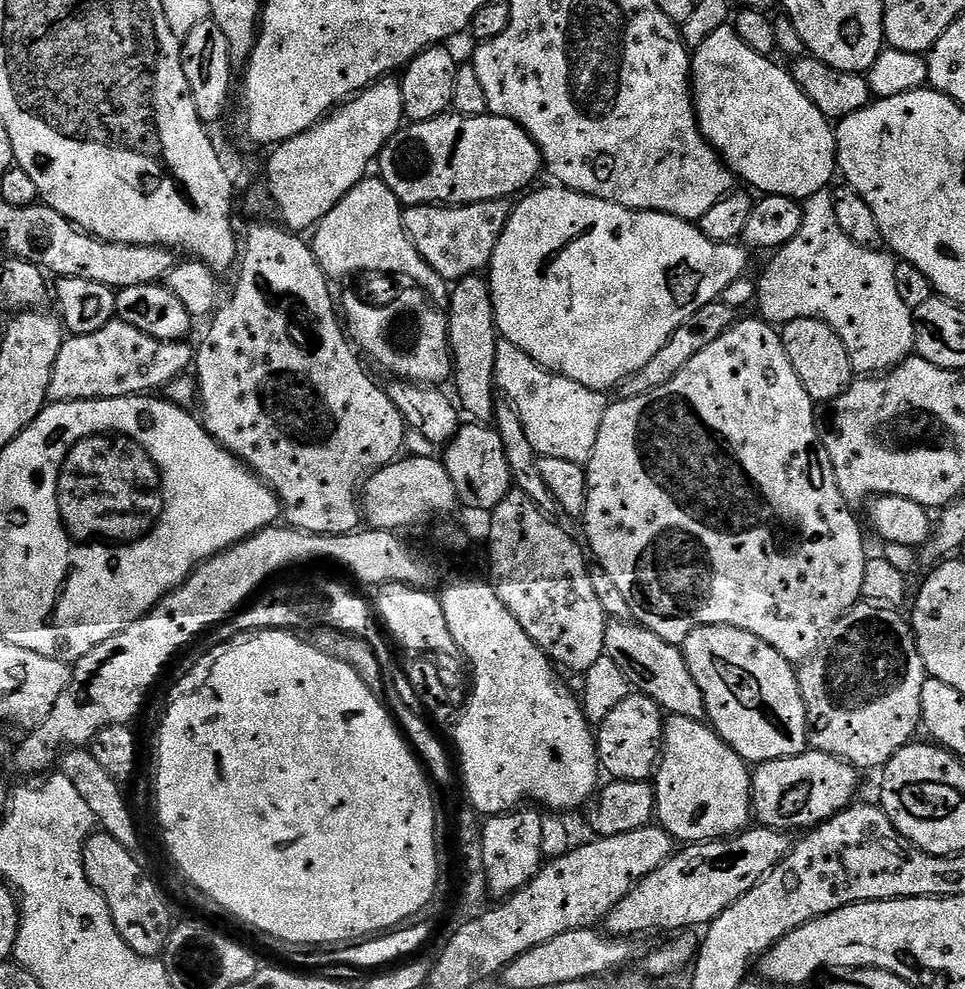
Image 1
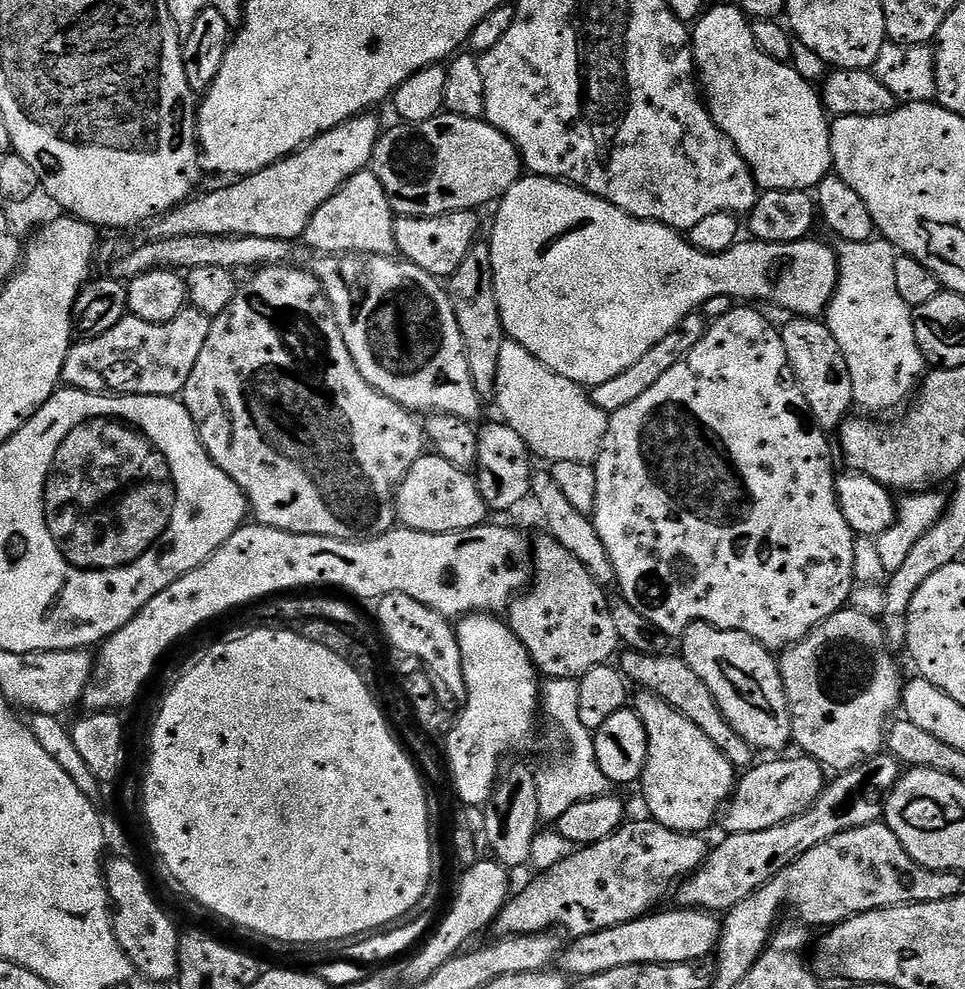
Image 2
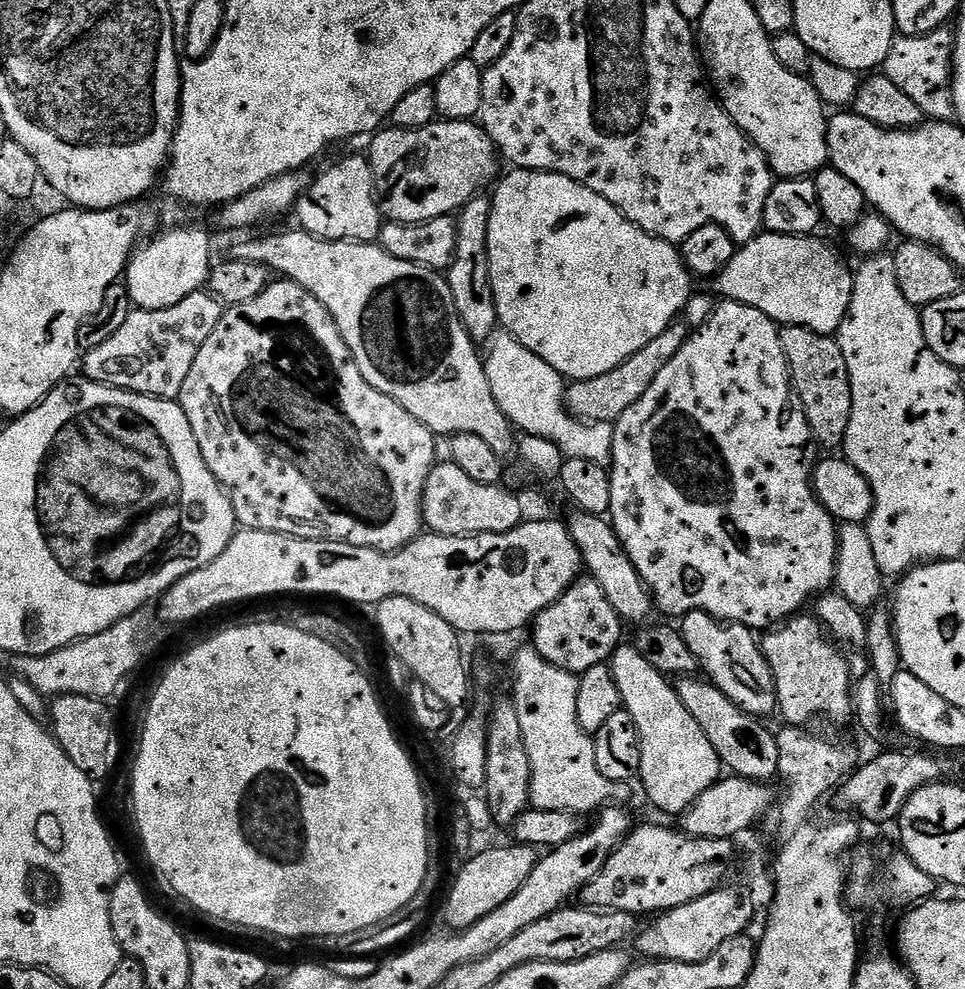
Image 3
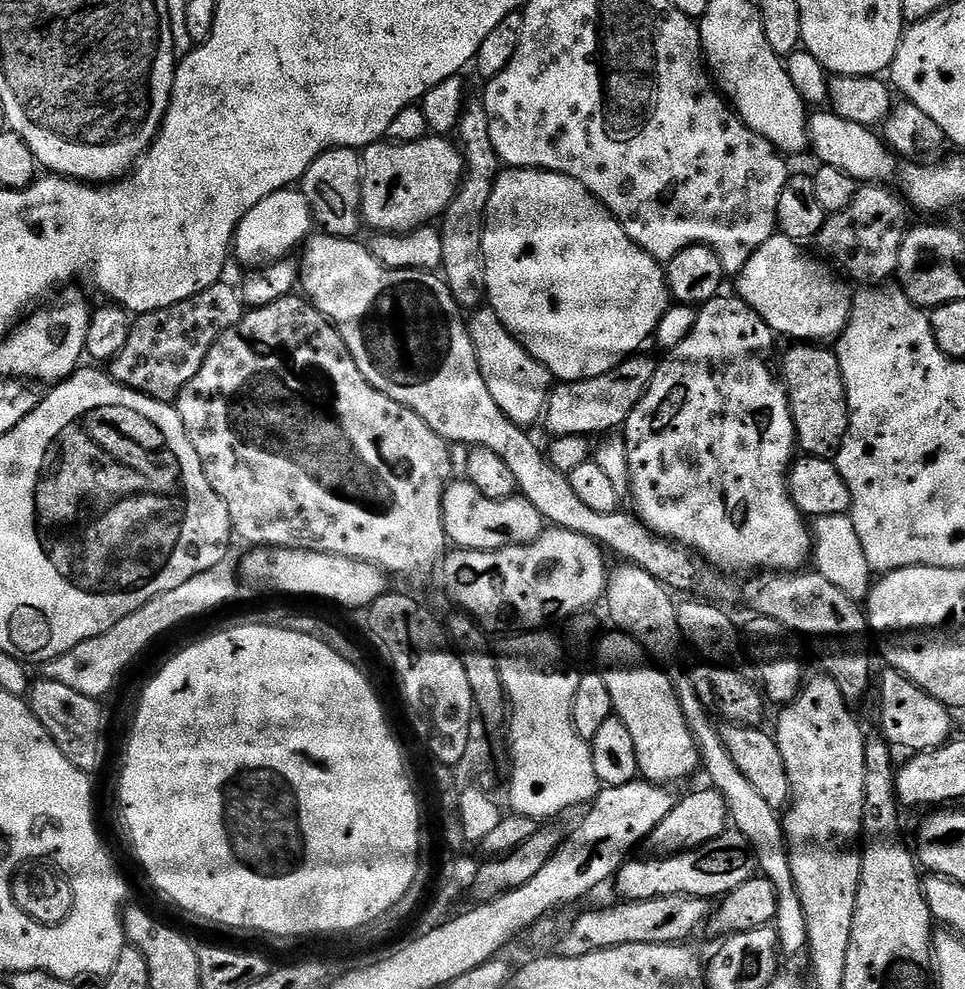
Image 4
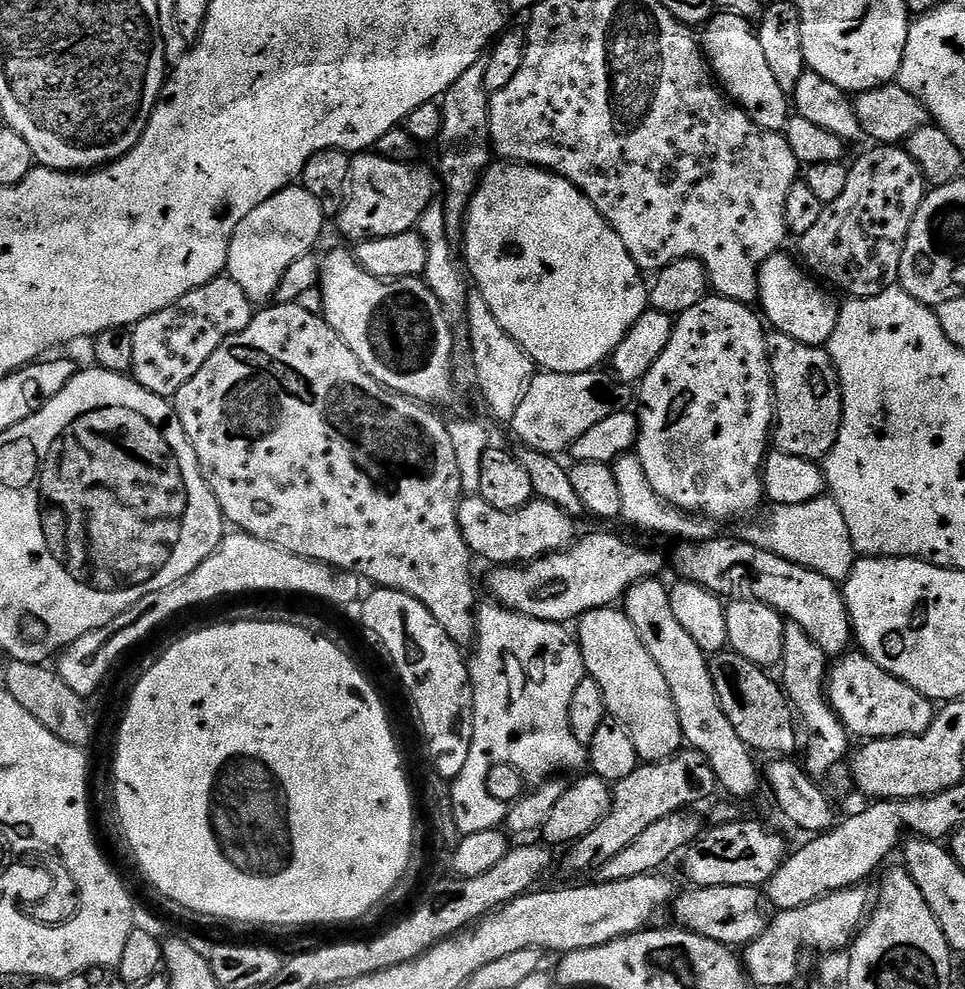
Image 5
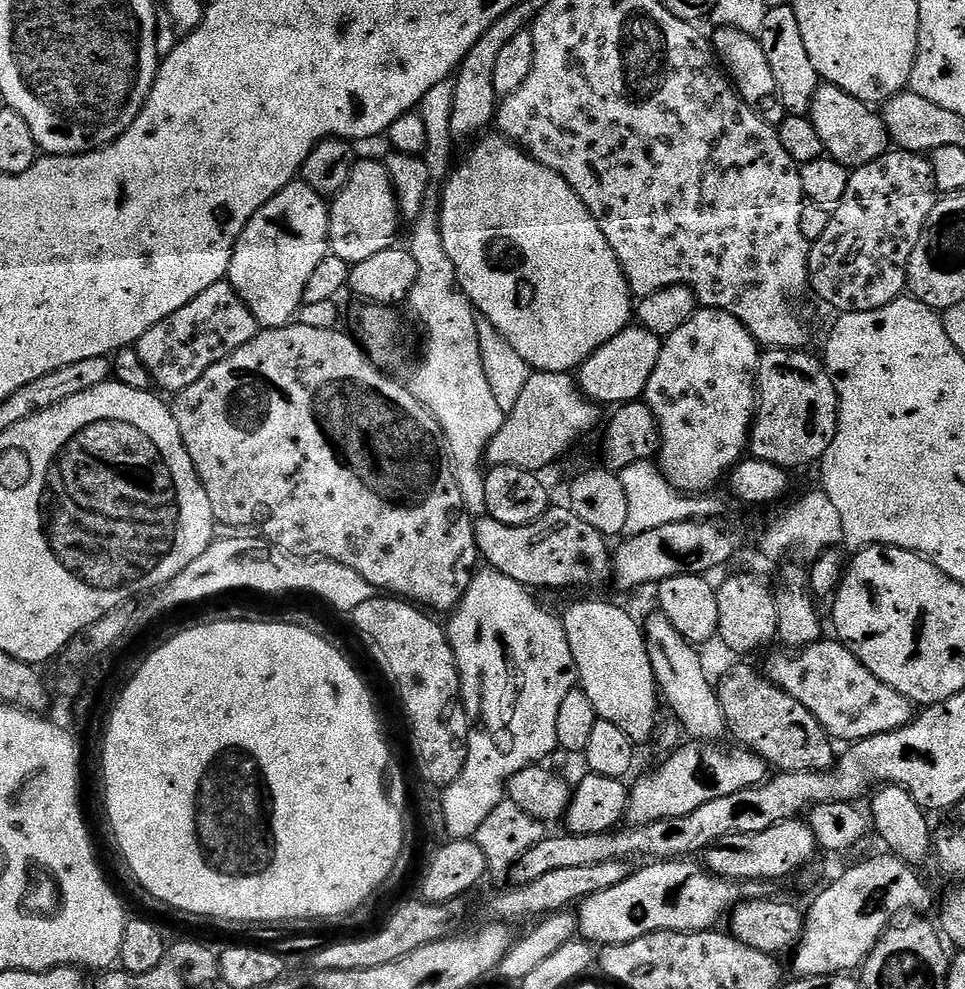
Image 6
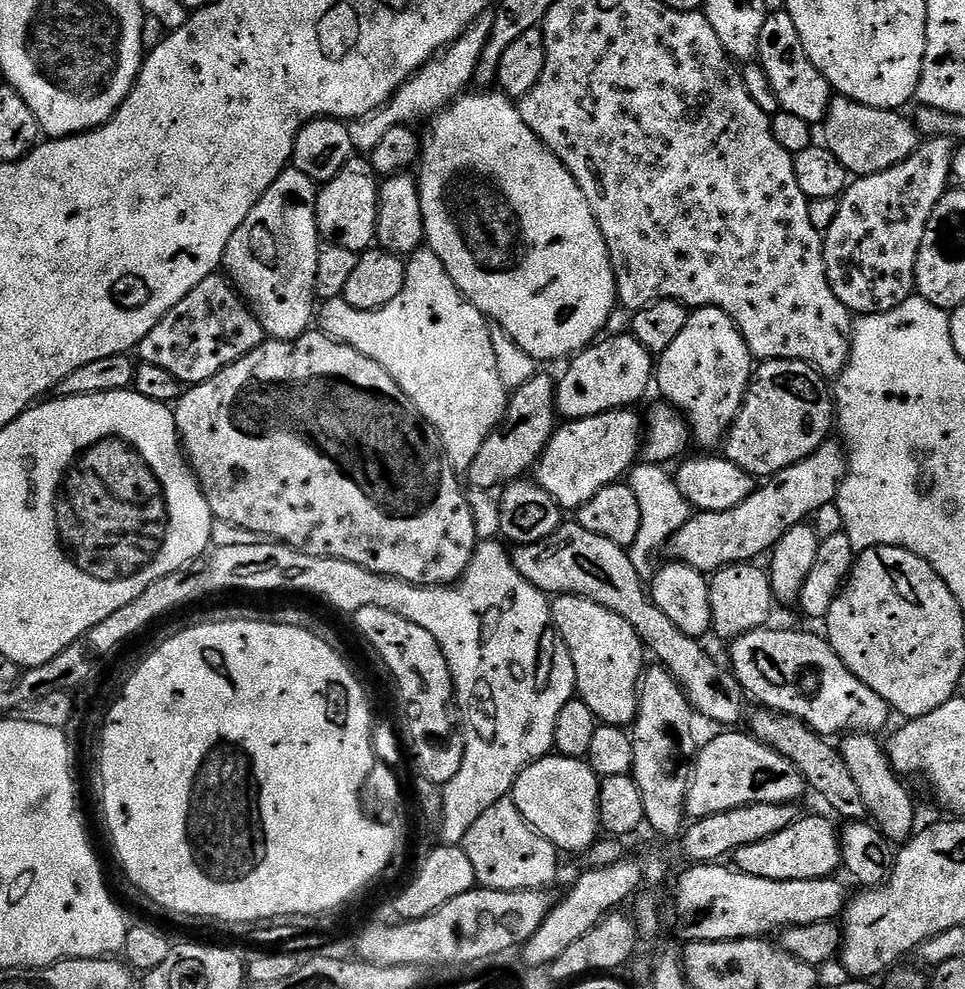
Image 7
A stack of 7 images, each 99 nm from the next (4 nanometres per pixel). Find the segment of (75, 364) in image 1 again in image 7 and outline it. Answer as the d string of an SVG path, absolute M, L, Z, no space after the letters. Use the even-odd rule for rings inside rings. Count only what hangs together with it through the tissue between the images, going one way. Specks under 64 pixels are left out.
M223 275L207 276L178 306L160 319L158 326L142 338L139 359L150 366L162 366L180 380L181 385L201 384L226 366L238 362L250 350L263 344L266 335L252 309Z

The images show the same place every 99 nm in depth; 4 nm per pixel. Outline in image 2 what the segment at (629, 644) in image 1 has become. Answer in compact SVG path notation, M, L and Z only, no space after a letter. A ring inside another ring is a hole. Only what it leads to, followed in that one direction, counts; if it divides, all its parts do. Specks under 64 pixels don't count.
M625 651L623 655L619 657L621 660L618 660L618 667L637 689L654 693L670 706L674 706L674 710L678 710L678 714L690 718L690 722L694 722L694 726L698 726L698 730L702 730L702 734L706 734L706 738L710 738L710 742L714 742L714 746L718 746L718 750L722 750L722 754L726 754L726 758L737 770L747 769L753 763L754 749L724 717L722 710L714 702L710 690L706 690L706 682L702 682L702 678L698 678L698 674L694 674L694 670L690 670L690 666L684 661L683 656L679 654L655 656L654 654L629 651Z

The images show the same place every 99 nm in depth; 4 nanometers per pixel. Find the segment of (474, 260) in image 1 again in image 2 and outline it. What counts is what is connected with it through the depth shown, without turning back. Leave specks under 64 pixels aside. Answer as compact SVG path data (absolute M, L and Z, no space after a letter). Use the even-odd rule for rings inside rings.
M475 211L447 212L441 216L396 216L394 242L396 252L414 266L426 270L426 274L447 278L462 266L462 258L470 254L472 245L477 243L480 220Z

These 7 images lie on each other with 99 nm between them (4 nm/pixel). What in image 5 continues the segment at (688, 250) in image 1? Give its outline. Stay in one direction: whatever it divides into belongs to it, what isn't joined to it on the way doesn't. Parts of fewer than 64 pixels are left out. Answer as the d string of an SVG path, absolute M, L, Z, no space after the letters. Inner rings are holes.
M519 162L489 164L468 207L468 216L464 220L463 244L462 260L475 291L480 292L482 298L486 298L486 306L490 306L490 314L494 314L494 318L498 318L498 326L502 326L502 330L506 330L506 334L510 334L510 338L514 338L514 342L518 342L518 346L522 346L522 350L526 350L526 354L532 359L532 363L536 365L537 369L545 372L572 375L599 369L603 365L600 363L603 360L605 363L611 357L626 338L628 331L642 318L644 312L649 311L649 285L639 266L634 262L634 258L630 258L626 246L622 246L622 238L618 238L616 231L608 225L606 218L602 218L600 211L593 206L590 198L586 198L586 194L582 190L575 188L564 176L557 176L556 173L549 172L547 168L538 168L535 164ZM784 250L776 252L760 268L758 304L759 307L764 307L763 319L775 331L786 334L798 342L815 348L827 345L830 334L834 334L834 326L838 326L840 310L837 301L832 301L823 292L825 289L814 282L813 277L795 259L792 261L786 253Z

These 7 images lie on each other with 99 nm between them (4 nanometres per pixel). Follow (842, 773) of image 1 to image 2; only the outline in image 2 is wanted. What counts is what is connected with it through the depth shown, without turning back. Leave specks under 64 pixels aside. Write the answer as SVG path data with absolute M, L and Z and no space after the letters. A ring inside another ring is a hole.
M800 754L797 757L797 760L765 759L768 760L765 764L757 763L739 777L736 791L722 812L725 833L770 830L770 826L778 826L802 814L820 797L826 783L824 765L811 756Z

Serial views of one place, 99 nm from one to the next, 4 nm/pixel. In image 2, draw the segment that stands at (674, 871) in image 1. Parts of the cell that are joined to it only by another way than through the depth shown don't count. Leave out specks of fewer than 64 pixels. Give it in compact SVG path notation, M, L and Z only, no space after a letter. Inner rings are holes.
M869 756L861 760L856 768L833 775L825 783L820 797L794 819L770 826L770 830L725 835L725 840L709 851L703 864L691 876L679 881L674 892L675 903L681 908L727 914L731 908L738 906L738 902L754 894L779 872L786 870L786 866L806 854L806 850L814 850L814 846L826 842L826 838L834 838L834 834L877 823L883 817L888 792L900 781L901 775L902 765L895 756Z

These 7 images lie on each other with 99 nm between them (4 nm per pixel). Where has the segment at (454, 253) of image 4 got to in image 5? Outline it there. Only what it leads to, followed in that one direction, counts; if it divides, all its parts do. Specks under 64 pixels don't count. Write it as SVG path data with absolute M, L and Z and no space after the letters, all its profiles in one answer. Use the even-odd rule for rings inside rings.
M475 62L469 65L468 68L458 74L458 78L454 78L454 82L444 92L440 104L440 113L442 114L442 130L438 141L438 147L440 147L440 172L438 168L438 174L442 179L443 192L445 188L442 203L446 214L448 238L456 242L463 237L464 220L468 216L468 207L474 198L476 189L480 186L480 179L484 177L484 171L494 160L492 135L490 134L490 93L486 86L483 63Z

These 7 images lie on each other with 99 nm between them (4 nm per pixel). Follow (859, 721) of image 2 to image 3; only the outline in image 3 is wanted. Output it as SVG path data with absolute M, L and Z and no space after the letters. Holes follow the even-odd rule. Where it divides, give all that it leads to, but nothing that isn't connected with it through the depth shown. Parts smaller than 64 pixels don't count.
M797 614L781 623L779 626L773 627L771 631L767 633L768 637L763 637L762 647L764 649L764 657L766 662L770 666L770 674L774 678L774 686L776 687L776 706L778 709L778 716L784 719L783 723L788 726L808 726L811 725L811 720L816 720L821 716L822 719L828 720L832 719L836 724L844 724L847 722L848 718L853 715L853 693L854 693L854 675L848 669L848 660L839 652L841 649L837 647L835 643L830 639L828 632L825 627L820 623L815 615L809 614L809 616L804 616L805 614Z

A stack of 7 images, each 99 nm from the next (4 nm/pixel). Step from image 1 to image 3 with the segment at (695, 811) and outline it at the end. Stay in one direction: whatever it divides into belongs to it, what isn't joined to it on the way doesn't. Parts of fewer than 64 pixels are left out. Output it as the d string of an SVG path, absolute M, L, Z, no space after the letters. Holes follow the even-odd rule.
M634 646L617 648L610 667L614 682L618 682L623 711L628 712L630 718L634 718L634 726L638 726L642 750L639 783L644 783L644 792L654 807L682 814L721 779L722 765L718 754L714 746L710 746L710 738L706 738L702 726L698 726L690 710L682 706L682 698L678 698L673 681L654 670Z

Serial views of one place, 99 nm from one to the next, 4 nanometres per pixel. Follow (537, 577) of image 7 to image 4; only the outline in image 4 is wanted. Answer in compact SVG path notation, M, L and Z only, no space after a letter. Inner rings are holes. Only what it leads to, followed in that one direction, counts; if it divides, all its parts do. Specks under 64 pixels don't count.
M466 478L453 479L442 498L442 522L449 541L457 549L502 550L506 546L522 546L534 542L544 533L546 521L534 506L517 494L505 500L486 498L478 486Z

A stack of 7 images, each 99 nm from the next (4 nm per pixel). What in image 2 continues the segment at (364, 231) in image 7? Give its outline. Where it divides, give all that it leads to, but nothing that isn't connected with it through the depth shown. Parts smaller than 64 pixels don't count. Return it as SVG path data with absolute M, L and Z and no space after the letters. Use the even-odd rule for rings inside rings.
M441 114L430 118L430 122L422 122L421 124L405 124L397 123L397 128L392 128L381 135L379 142L374 146L374 154L372 155L372 163L370 170L378 178L378 182L382 182L382 186L388 195L388 201L396 216L441 216L447 212L470 212L473 210L481 210L487 204L495 205L503 196L508 193L510 186L514 186L514 182L518 182L522 175L522 161L520 152L514 146L514 142L510 138L506 138L506 134L502 134L502 130L498 130L494 125L488 123L487 120L481 118L471 120L470 118L462 118L451 114Z

